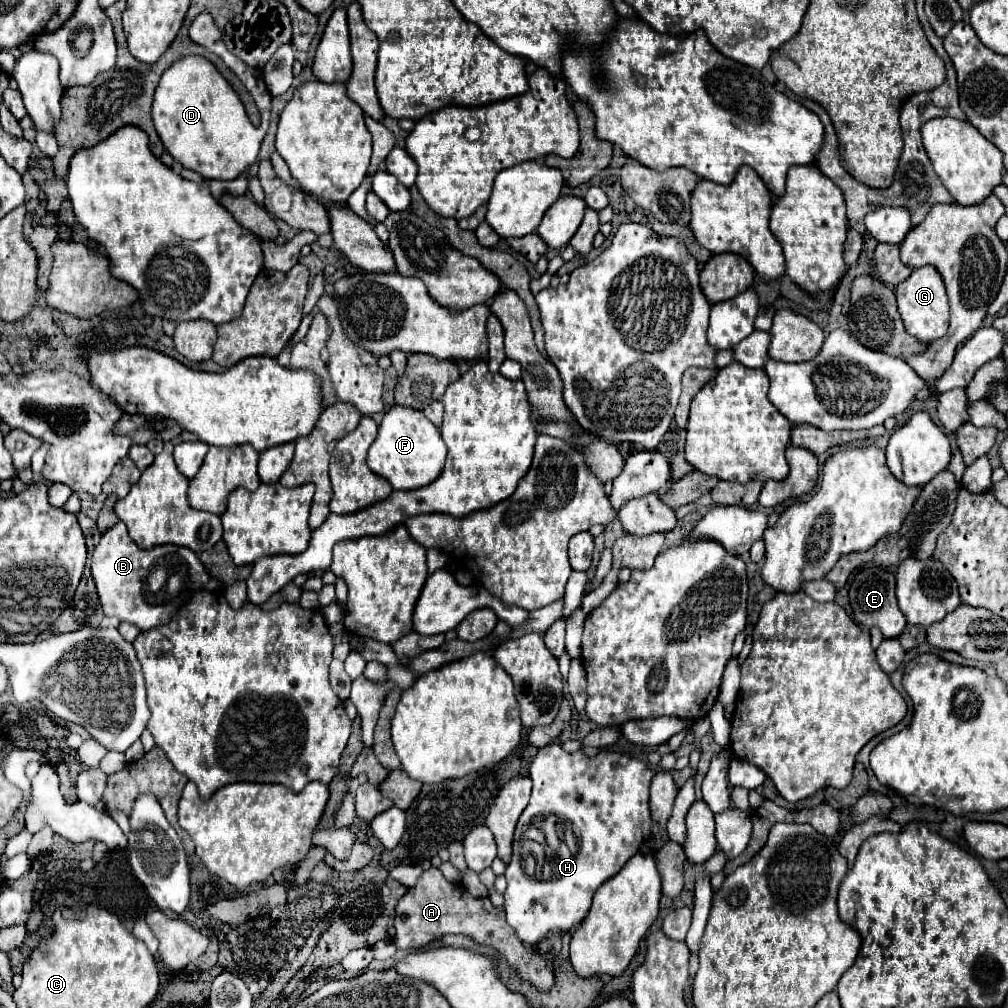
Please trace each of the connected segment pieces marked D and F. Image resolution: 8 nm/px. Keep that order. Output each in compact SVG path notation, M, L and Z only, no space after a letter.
M189 55L177 59L163 75L153 95L151 117L153 125L173 159L183 167L197 171L203 179L235 179L245 169L249 169L257 155L261 141L269 125L271 95L261 81L261 73L255 67L243 65L233 57L229 67L239 75L249 93L255 97L255 105L261 113L261 125L251 125L249 117L243 111L243 103L217 67L199 55Z
M393 405L379 425L379 435L369 447L367 463L373 473L379 477L385 477L393 489L397 491L409 491L419 489L429 483L433 483L445 463L447 447L441 439L439 429L421 413L415 409L407 409L401 405Z

